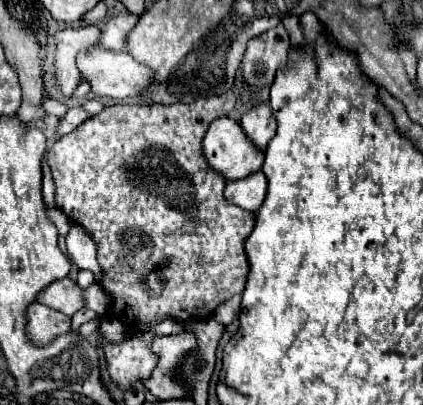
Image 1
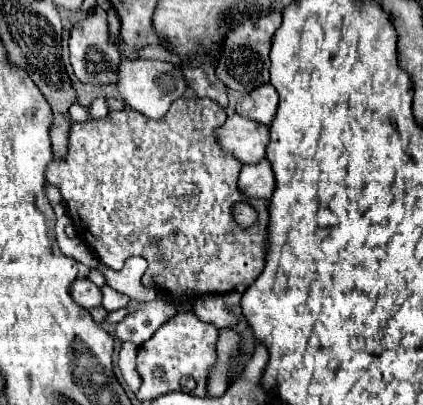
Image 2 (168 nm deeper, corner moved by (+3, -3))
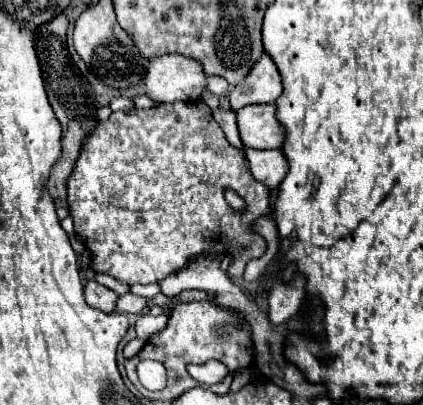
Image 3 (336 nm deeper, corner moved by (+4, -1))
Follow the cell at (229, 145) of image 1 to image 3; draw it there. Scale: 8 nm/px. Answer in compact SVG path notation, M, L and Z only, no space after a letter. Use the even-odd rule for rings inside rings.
M245 106L237 110L239 136L245 148L271 150L283 142L283 130L275 122L275 106Z

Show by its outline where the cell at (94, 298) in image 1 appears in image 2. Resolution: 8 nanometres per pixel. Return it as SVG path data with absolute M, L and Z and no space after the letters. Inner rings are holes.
M102 286L102 294L104 294L102 306L104 306L108 312L118 310L118 308L122 308L122 306L126 306L126 304L128 304L126 296L124 296L124 294L120 294L120 292L116 292L116 290L114 290L114 288L110 288L110 286Z

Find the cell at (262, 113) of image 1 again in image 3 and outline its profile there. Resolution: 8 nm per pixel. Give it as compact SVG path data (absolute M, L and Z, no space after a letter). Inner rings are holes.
M263 54L243 84L231 90L231 110L239 110L249 104L273 104L281 96L281 90L281 76L271 58Z

